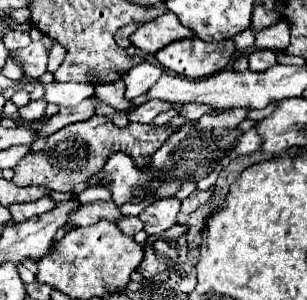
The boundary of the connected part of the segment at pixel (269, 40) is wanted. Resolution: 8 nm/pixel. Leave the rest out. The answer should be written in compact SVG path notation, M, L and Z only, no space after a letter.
M279 21L279 23L255 33L253 49L283 51L287 45L289 45L289 27L287 27L285 21Z

